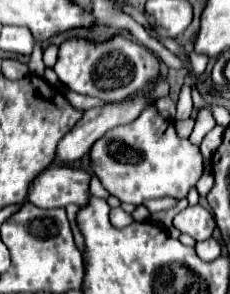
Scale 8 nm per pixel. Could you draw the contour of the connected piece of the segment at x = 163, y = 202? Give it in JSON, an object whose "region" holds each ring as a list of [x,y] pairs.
{"region":[[[164,197],[164,199],[150,199],[146,201],[144,205],[150,211],[160,211],[160,209],[168,209],[168,207],[174,207],[176,205],[176,199],[170,199],[170,197]]]}

